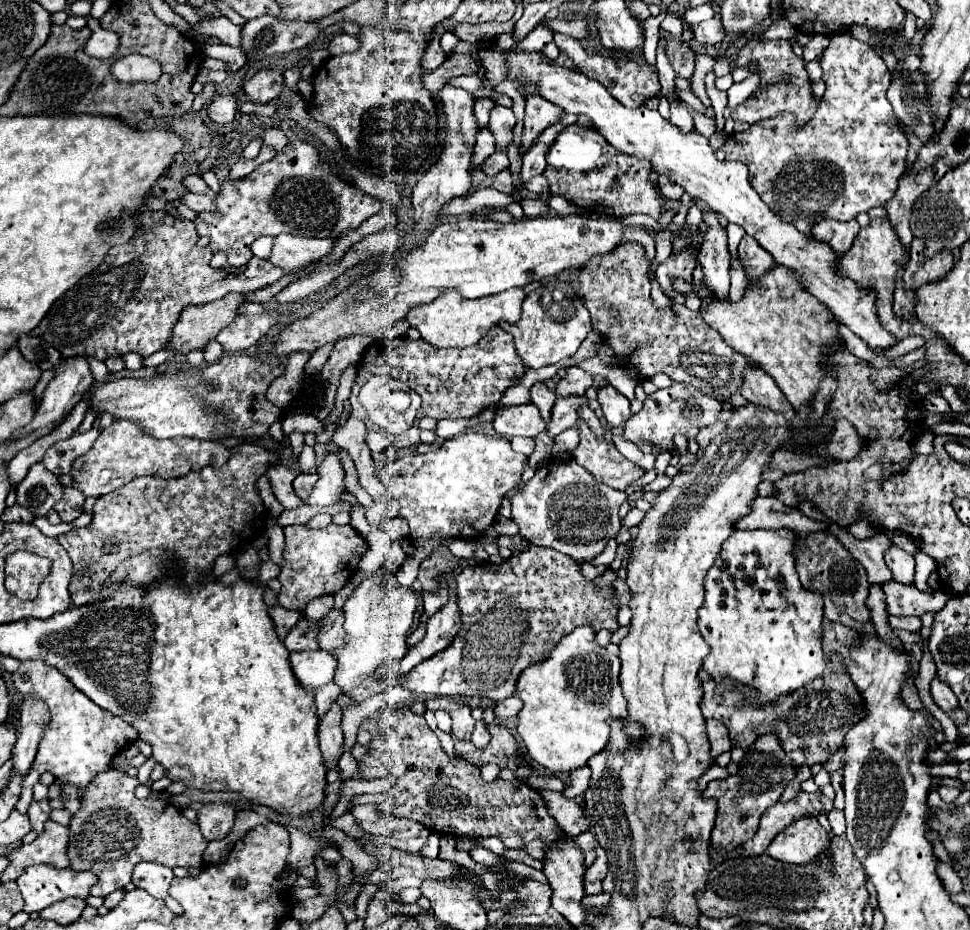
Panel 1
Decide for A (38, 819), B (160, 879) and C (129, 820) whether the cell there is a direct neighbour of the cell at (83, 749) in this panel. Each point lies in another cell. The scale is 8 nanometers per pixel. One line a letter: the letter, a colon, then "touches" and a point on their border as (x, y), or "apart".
A: touches (28, 805)
B: apart
C: touches (93, 778)

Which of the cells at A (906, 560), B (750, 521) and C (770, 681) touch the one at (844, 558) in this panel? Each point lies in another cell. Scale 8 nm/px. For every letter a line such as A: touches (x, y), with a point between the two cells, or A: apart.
A: apart
B: touches (813, 533)
C: touches (821, 595)

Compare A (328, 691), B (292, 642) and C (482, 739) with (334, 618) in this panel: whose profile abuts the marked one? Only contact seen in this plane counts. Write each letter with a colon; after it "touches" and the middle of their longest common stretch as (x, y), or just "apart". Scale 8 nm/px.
A: apart
B: touches (318, 633)
C: apart

